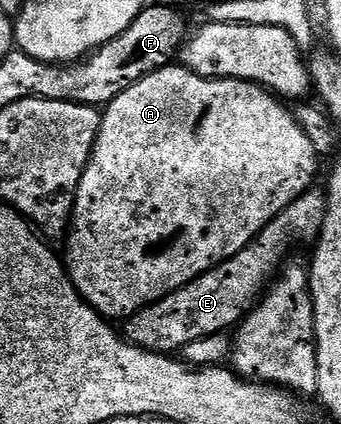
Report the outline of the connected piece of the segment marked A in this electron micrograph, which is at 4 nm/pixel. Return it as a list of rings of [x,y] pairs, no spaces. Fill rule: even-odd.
[[[172,63],[164,69],[153,71],[149,75],[145,75],[137,83],[133,83],[133,87],[129,87],[125,91],[121,91],[121,95],[117,95],[117,99],[113,99],[102,110],[101,116],[103,122],[99,128],[99,134],[95,140],[95,146],[91,152],[89,163],[85,167],[85,171],[81,175],[81,183],[77,187],[77,195],[75,196],[75,207],[71,210],[71,224],[69,232],[65,238],[67,244],[67,257],[65,253],[65,268],[70,276],[71,282],[75,285],[76,291],[82,295],[83,300],[87,301],[98,313],[102,313],[108,319],[126,319],[131,314],[136,313],[144,305],[151,304],[152,301],[160,301],[164,295],[171,293],[175,289],[180,289],[183,285],[188,285],[193,279],[200,277],[205,271],[212,269],[215,265],[220,265],[225,259],[229,259],[233,255],[237,255],[237,251],[241,251],[251,241],[255,240],[255,236],[276,217],[278,213],[283,213],[296,201],[298,197],[303,196],[312,188],[311,185],[315,181],[315,172],[319,169],[319,161],[321,154],[313,147],[313,143],[309,143],[309,135],[305,135],[305,131],[299,126],[299,120],[295,117],[294,112],[290,108],[286,109],[284,102],[280,100],[276,94],[266,90],[262,85],[257,85],[253,81],[234,81],[233,79],[209,79],[197,75],[191,69],[183,68],[182,64]]]

